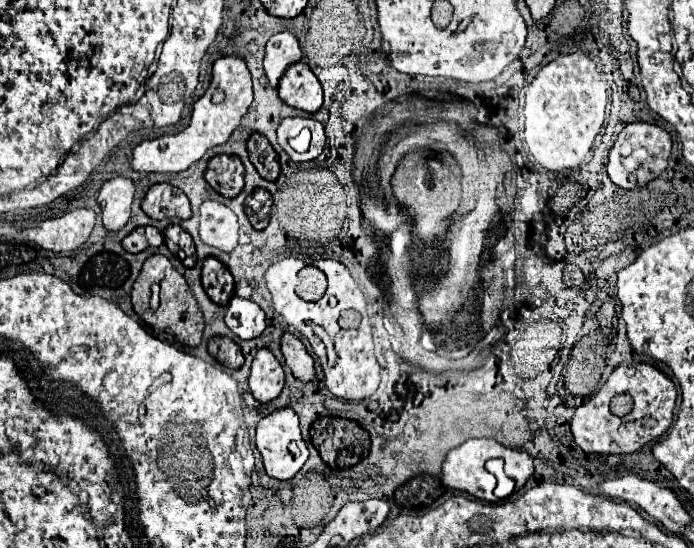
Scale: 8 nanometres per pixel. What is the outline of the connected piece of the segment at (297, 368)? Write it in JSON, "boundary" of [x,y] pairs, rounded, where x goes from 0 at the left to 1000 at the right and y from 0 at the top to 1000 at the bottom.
{"boundary":[[[409,606],[403,617],[403,639],[406,650],[412,653],[415,672],[424,679],[429,693],[435,697],[452,693],[452,657],[429,613]]]}

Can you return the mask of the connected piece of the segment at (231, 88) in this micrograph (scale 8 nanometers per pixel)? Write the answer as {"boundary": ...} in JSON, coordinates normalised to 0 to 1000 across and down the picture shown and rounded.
{"boundary":[[[323,102],[308,113],[305,150],[297,172],[280,190],[277,219],[268,234],[251,246],[235,246],[222,255],[207,255],[190,274],[190,310],[196,314],[262,314],[285,296],[297,274],[323,263],[343,234],[349,212],[363,190],[360,131],[346,102]]]}

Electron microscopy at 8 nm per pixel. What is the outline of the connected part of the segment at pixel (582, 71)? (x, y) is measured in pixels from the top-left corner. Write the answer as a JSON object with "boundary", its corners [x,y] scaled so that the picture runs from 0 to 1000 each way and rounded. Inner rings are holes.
{"boundary":[[[829,95],[787,117],[758,164],[758,259],[769,292],[787,310],[830,307],[865,241],[873,182],[876,168],[867,139],[844,99]],[[853,193],[859,193],[859,201],[853,201]]]}

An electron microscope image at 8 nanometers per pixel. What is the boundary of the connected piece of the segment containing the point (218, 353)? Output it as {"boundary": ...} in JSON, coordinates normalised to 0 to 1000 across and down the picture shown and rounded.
{"boundary":[[[308,617],[300,628],[300,642],[323,668],[343,675],[352,664],[352,650],[349,639],[340,624],[334,624],[331,617]]]}

